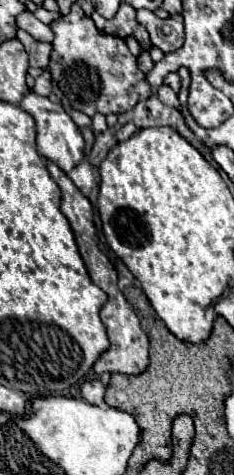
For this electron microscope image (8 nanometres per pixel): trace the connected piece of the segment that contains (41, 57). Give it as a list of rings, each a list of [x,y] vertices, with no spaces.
[[[22,29],[16,31],[16,39],[24,45],[28,57],[30,57],[30,67],[38,67],[38,69],[46,69],[48,67],[48,63],[50,63],[50,51],[52,51],[50,43],[38,43],[36,39],[32,39]]]

